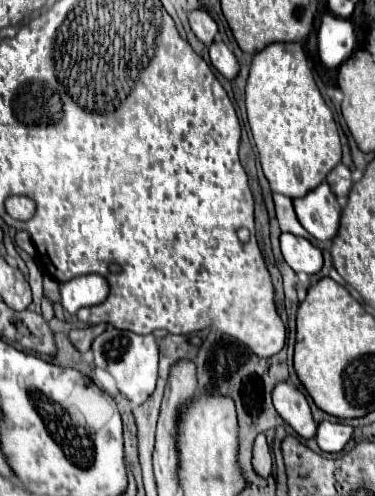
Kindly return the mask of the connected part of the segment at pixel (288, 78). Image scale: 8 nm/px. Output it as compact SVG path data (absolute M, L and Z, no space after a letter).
M270 43L252 57L246 113L262 171L274 193L304 197L340 163L342 149L332 111L324 103L300 43Z

